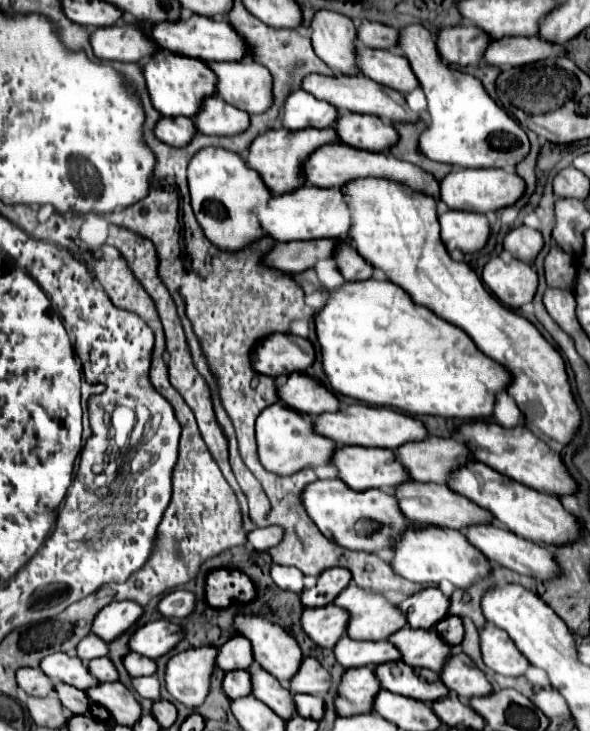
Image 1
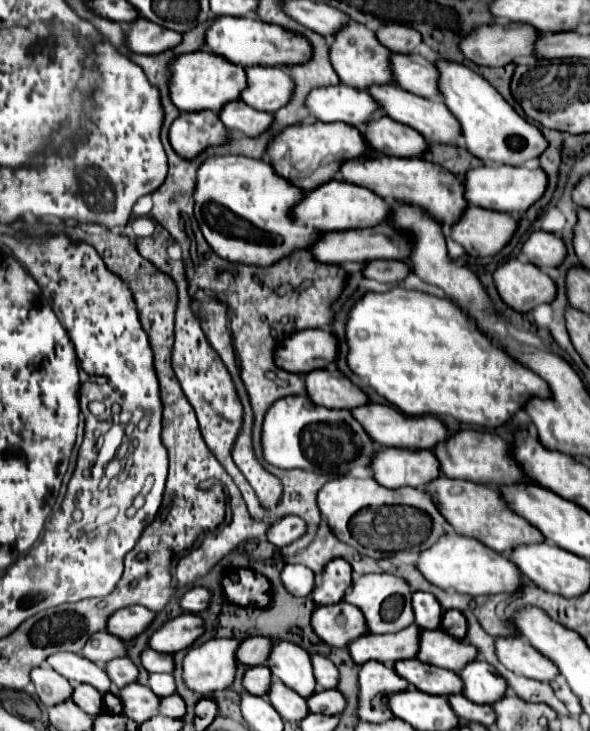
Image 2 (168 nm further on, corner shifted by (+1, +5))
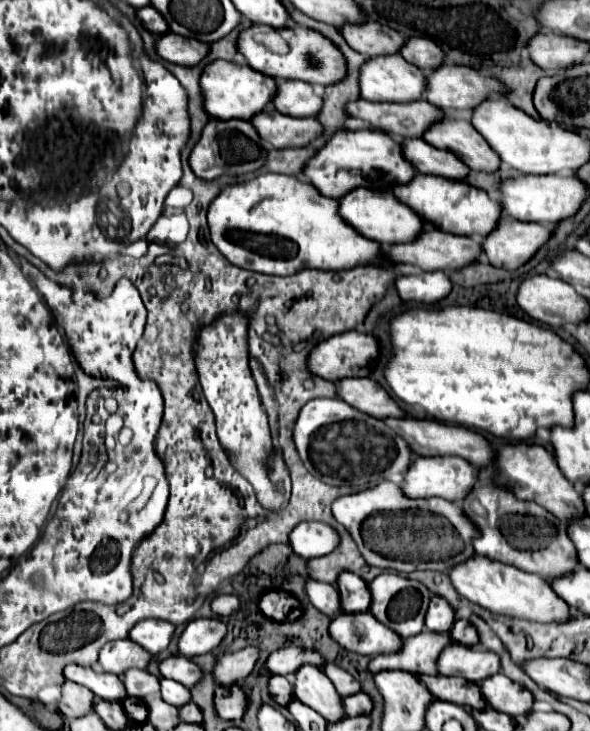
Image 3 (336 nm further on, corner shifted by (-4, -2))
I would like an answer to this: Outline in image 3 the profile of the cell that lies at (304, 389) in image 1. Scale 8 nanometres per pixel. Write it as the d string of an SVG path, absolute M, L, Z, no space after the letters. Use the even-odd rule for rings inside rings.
M369 377L341 379L337 381L337 397L347 405L371 417L401 417L403 411L391 399L391 395Z

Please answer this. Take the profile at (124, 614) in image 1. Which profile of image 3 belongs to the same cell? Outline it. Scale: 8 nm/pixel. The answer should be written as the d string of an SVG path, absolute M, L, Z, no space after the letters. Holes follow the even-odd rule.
M143 619L129 631L129 639L139 643L151 655L155 655L169 645L173 631L175 631L175 627L169 621Z

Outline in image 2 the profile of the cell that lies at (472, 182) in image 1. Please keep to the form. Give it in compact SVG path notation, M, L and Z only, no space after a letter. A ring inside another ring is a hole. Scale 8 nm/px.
M539 158L538 160L528 160L522 166L496 164L494 160L482 160L482 162L484 164L480 168L468 170L466 180L464 180L466 200L474 206L488 208L488 210L502 210L508 214L522 214L534 202L538 202L548 188L548 176L541 169Z

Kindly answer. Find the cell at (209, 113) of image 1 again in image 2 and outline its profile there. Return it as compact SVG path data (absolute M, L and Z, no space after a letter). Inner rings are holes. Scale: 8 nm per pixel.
M234 100L234 102L228 102L222 108L220 120L224 122L224 126L228 130L238 130L238 132L254 138L254 136L260 136L262 132L266 132L272 126L274 114L256 112L254 108L250 108L242 100Z

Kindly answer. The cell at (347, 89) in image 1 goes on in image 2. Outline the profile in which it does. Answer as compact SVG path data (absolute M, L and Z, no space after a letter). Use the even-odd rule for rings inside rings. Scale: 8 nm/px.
M384 84L384 86L370 86L368 94L372 94L372 98L382 106L384 114L390 116L392 120L406 124L410 128L414 128L416 132L420 132L428 142L432 144L458 144L460 138L460 122L456 120L456 116L452 116L452 112L448 112L448 106L442 104L444 100L436 98L436 100L428 100L428 98L420 98L400 86L394 84Z

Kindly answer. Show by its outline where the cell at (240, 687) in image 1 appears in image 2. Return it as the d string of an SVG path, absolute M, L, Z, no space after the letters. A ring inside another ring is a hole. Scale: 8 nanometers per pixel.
M254 666L248 668L248 672L244 674L244 688L254 696L266 696L270 684L272 674L268 672L268 666Z

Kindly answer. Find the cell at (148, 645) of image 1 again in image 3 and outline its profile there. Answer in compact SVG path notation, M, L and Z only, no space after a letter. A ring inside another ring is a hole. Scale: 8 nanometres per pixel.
M193 619L187 623L185 631L179 637L179 653L185 657L195 657L195 655L203 655L209 653L213 647L217 647L221 643L221 639L225 637L225 623L221 623L219 619Z

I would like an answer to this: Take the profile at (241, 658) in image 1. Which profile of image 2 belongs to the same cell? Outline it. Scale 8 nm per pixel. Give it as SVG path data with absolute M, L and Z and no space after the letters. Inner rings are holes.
M254 636L254 638L246 638L238 652L236 652L236 658L238 662L246 664L246 666L260 666L260 664L266 664L268 662L268 652L272 650L272 640L270 638L264 638L264 636Z

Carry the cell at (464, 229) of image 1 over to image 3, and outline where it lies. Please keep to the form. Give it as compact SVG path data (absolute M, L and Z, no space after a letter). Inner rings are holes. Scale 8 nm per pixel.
M499 219L495 229L483 239L481 249L493 267L517 269L549 239L551 229L539 223Z

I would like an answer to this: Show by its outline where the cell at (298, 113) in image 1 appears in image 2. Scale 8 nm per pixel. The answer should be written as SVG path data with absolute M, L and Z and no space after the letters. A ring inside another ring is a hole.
M344 84L314 88L306 98L306 106L322 122L346 122L362 130L368 120L380 114L368 92Z

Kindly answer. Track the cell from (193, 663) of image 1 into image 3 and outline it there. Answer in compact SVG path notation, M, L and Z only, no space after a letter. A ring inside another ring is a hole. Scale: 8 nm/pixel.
M245 647L235 653L223 653L219 659L215 659L213 665L215 683L221 687L231 687L233 683L243 681L253 671L257 657L259 651L255 647Z

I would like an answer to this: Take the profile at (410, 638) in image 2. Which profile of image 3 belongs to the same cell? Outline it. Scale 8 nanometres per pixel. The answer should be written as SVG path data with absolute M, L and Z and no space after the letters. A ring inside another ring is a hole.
M421 631L401 643L401 649L395 653L379 653L373 655L369 661L369 671L385 671L385 669L401 669L409 673L423 673L423 675L437 675L437 655L441 647L449 643L451 637L437 635L433 631Z

